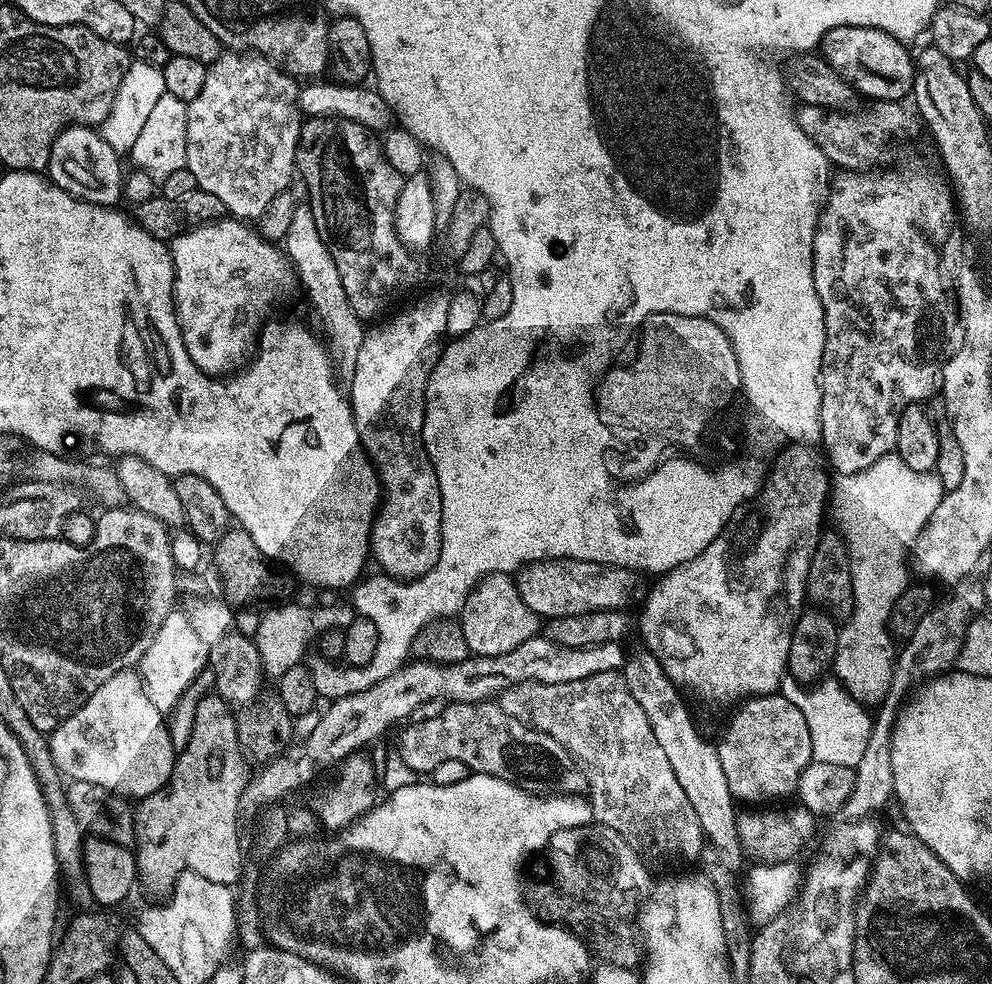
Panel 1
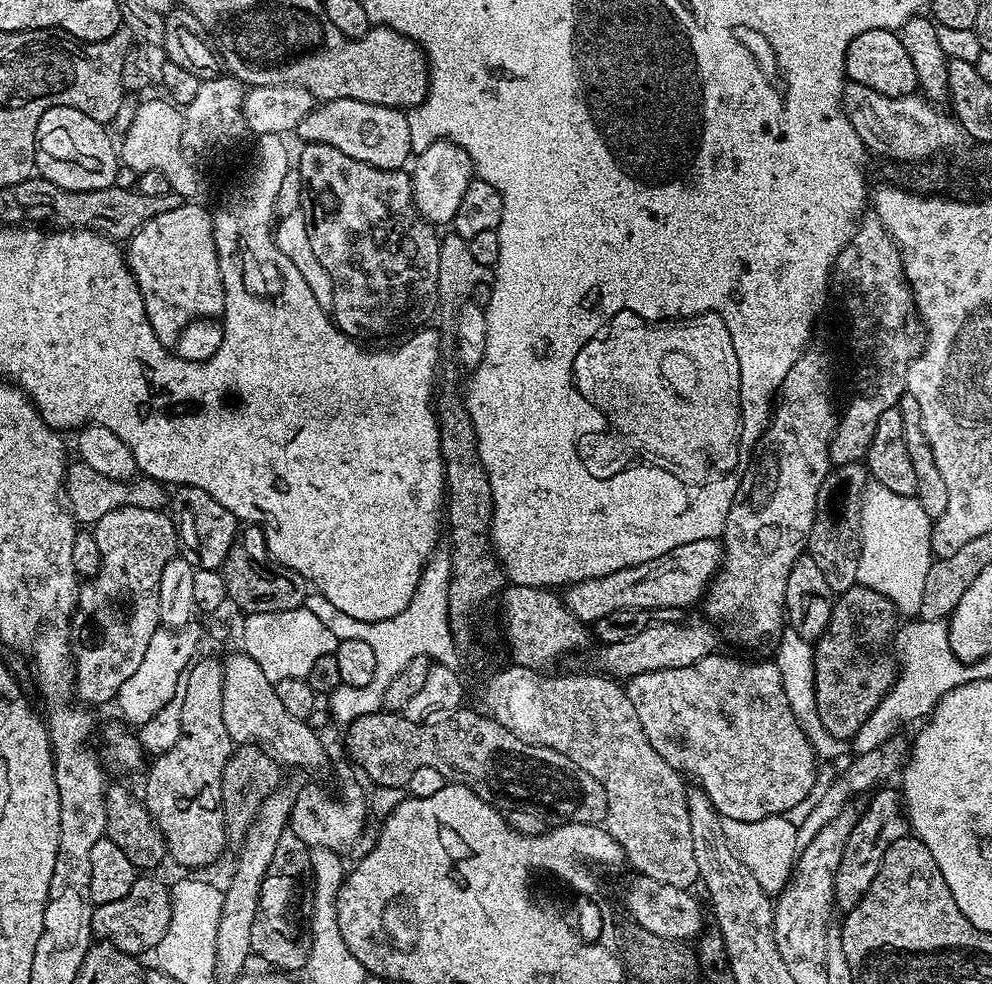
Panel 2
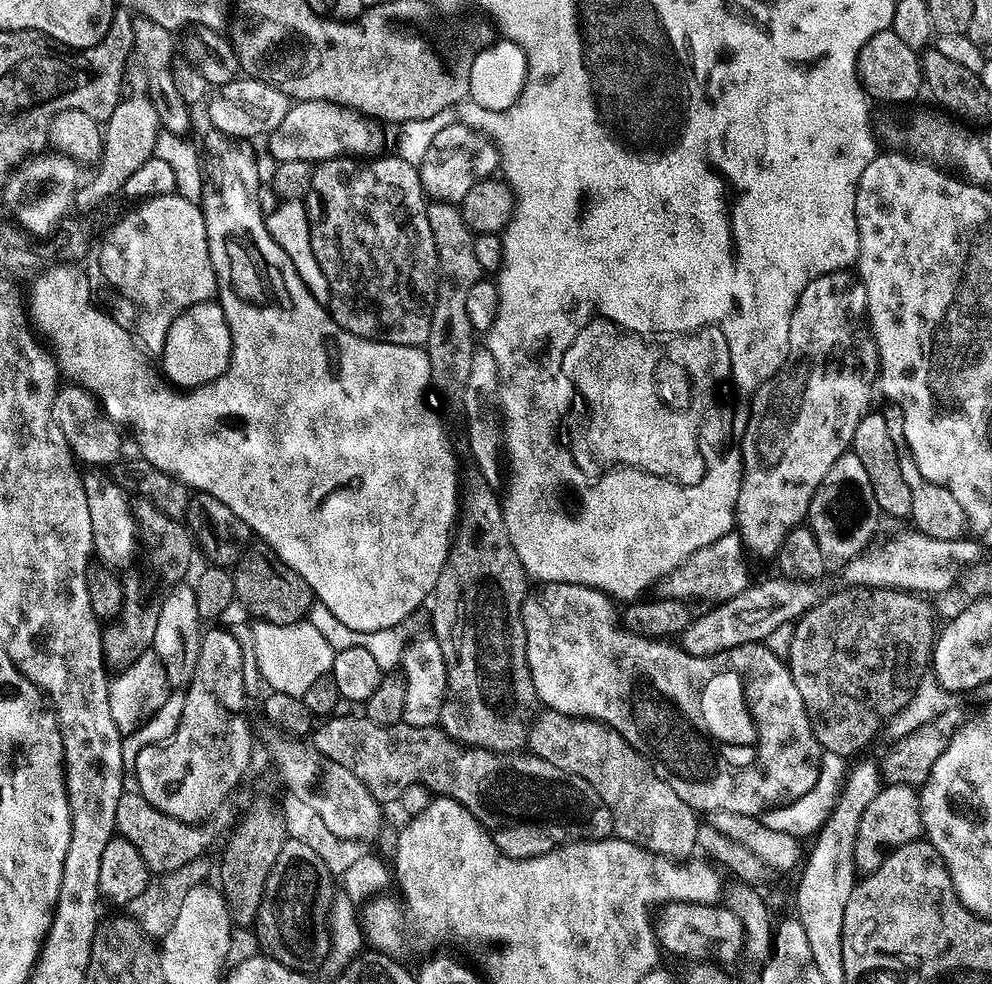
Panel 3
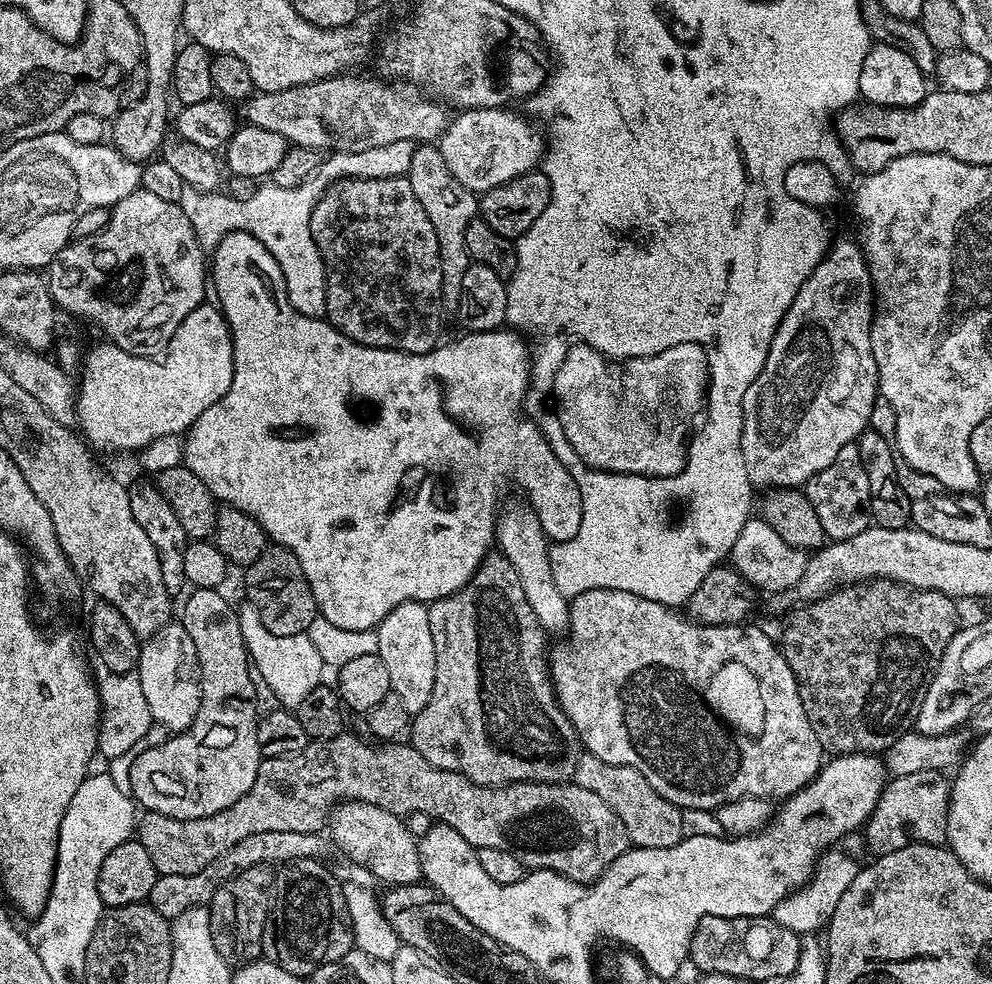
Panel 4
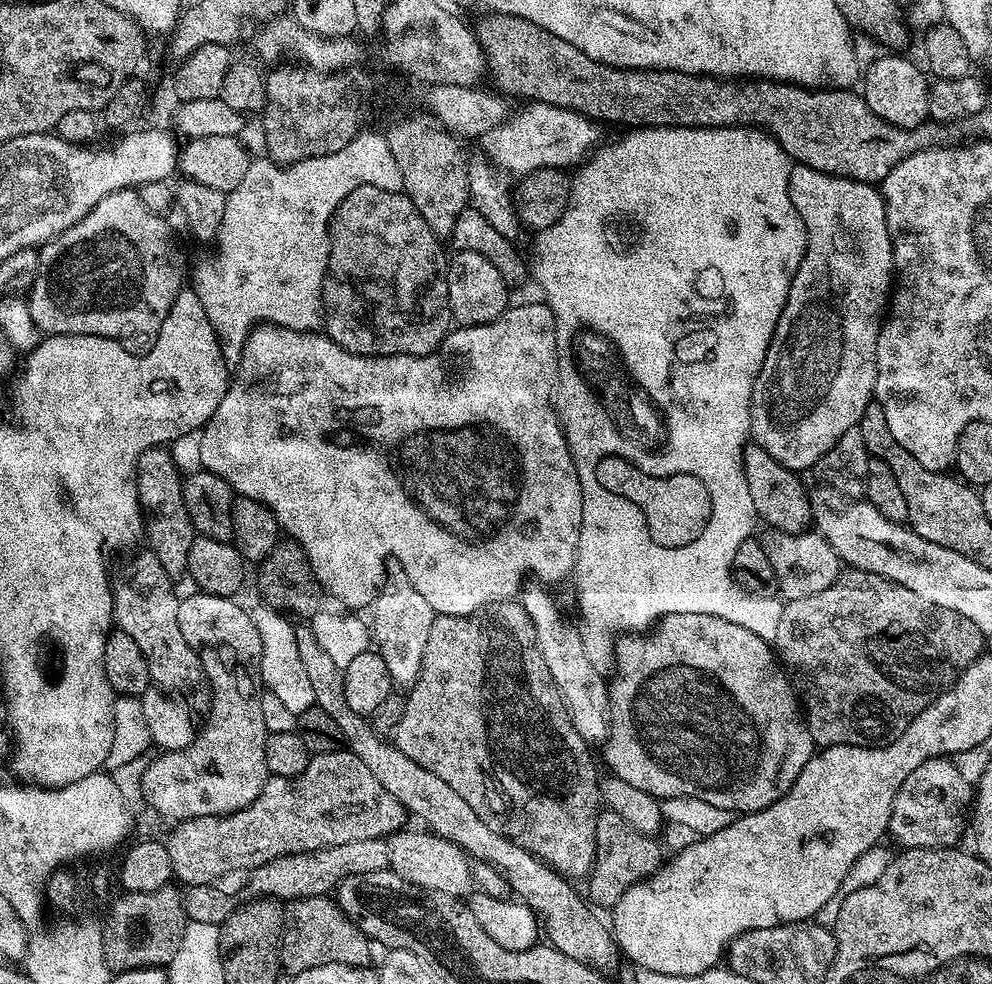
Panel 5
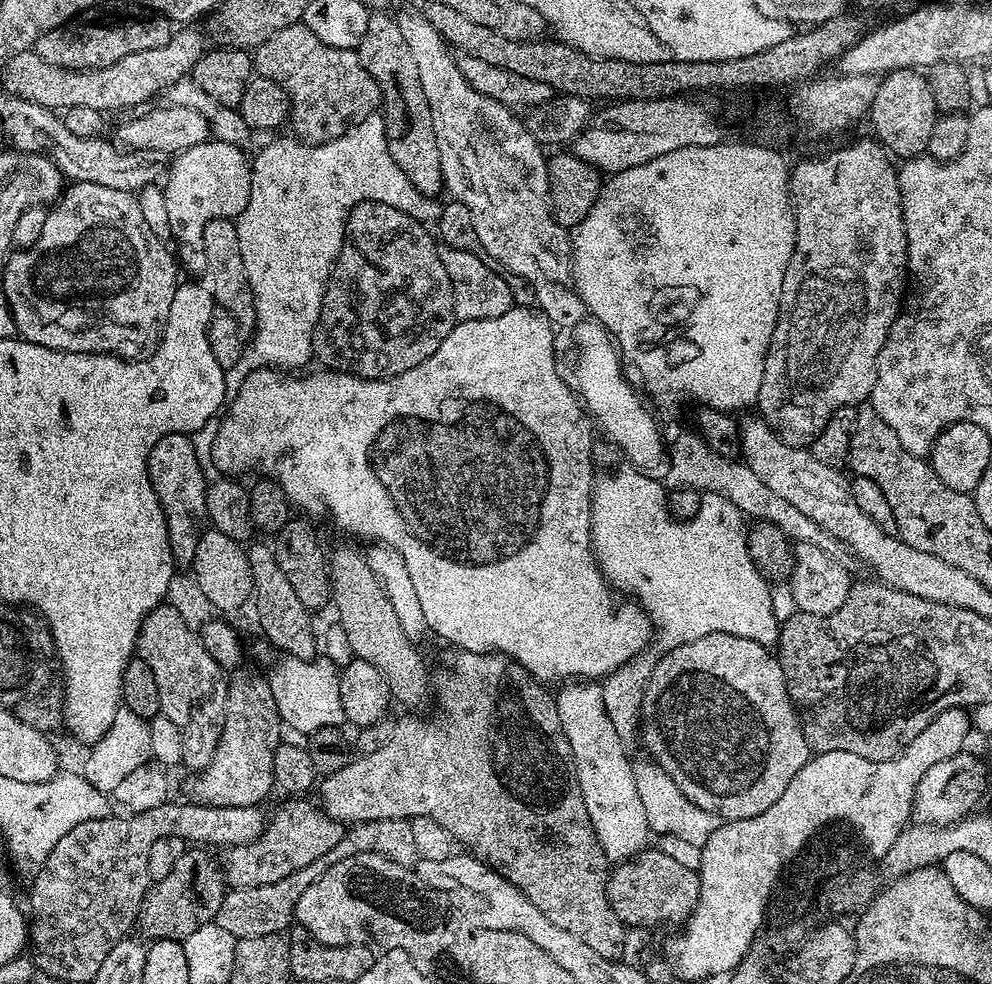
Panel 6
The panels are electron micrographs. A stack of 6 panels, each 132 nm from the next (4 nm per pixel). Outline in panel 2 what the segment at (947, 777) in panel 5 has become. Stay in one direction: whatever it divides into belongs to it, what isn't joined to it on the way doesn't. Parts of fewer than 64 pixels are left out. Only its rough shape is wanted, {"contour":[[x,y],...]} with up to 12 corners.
{"contour":[[881,787],[846,842],[834,904],[853,908],[884,852],[909,835],[897,789]]}

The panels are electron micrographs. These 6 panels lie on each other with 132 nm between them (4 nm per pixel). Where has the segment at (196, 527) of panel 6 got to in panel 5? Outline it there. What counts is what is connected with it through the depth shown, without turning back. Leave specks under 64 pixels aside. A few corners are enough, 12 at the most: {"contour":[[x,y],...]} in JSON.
{"contour":[[147,448],[136,489],[147,547],[187,569],[197,531],[169,449]]}

